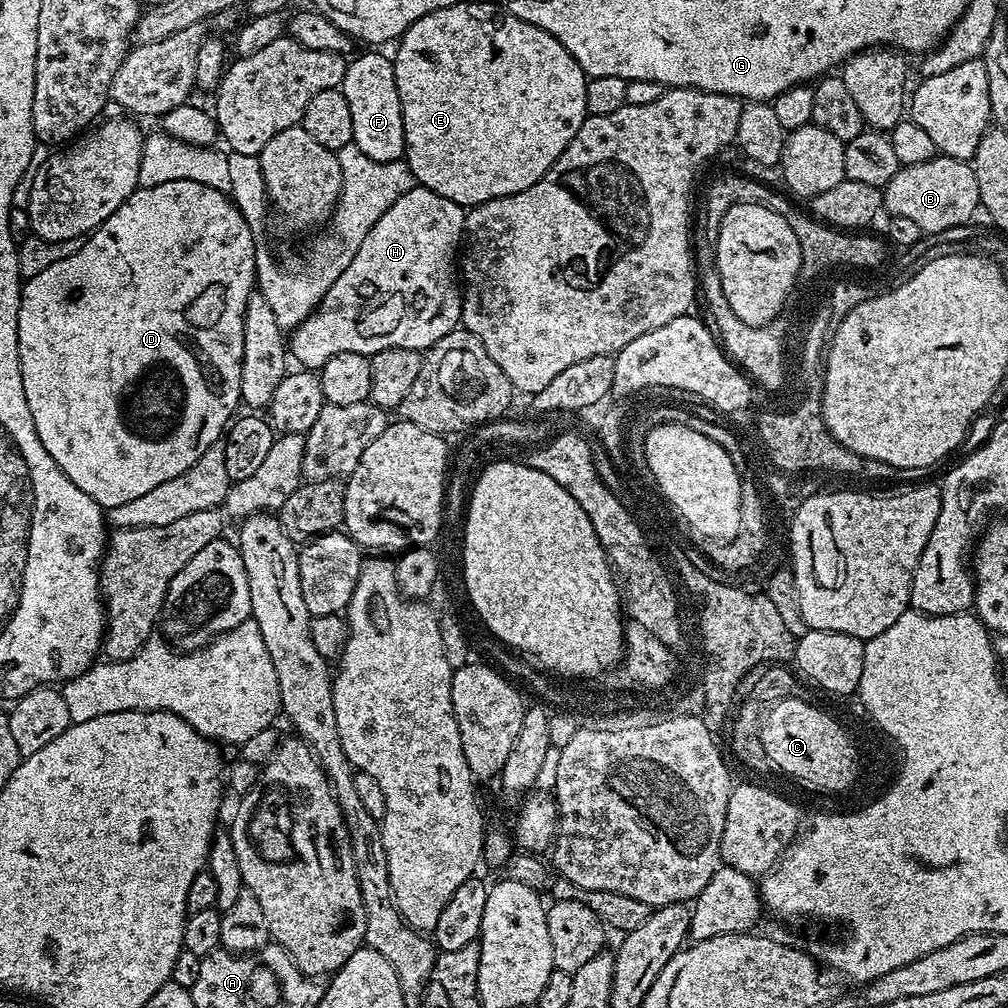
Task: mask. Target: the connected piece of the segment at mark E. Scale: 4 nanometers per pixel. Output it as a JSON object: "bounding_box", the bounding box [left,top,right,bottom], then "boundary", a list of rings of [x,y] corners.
{"bounding_box":[392,2,589,206],"boundary":[[[458,2],[449,8],[426,14],[418,22],[414,22],[404,31],[395,45],[396,56],[392,60],[394,78],[398,86],[398,98],[402,106],[402,126],[404,127],[404,160],[412,172],[413,181],[419,187],[434,190],[434,194],[442,194],[442,198],[450,198],[450,202],[458,202],[465,206],[485,204],[503,196],[513,196],[538,182],[550,170],[566,146],[578,134],[582,122],[588,116],[586,106],[586,86],[589,77],[584,75],[571,54],[546,30],[534,26],[530,22],[520,20],[512,12],[503,7],[495,8],[492,4],[464,4]]]}

